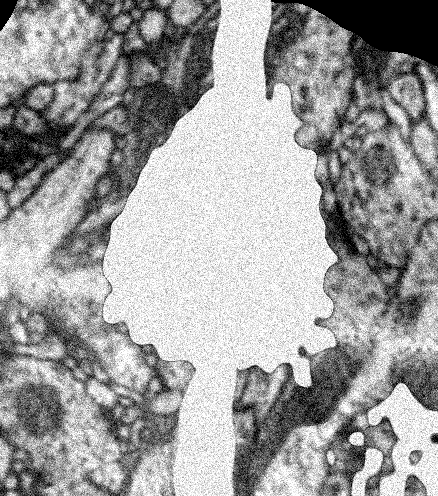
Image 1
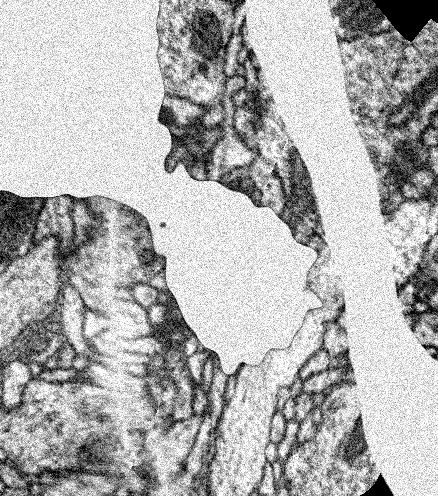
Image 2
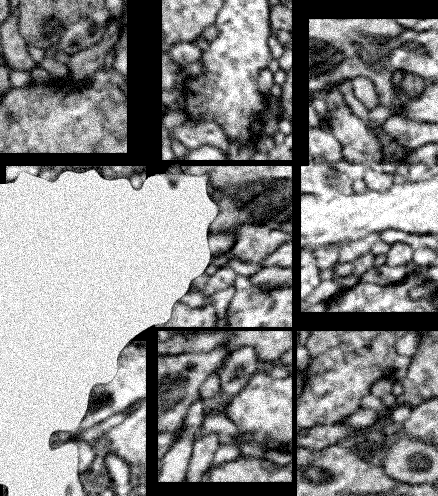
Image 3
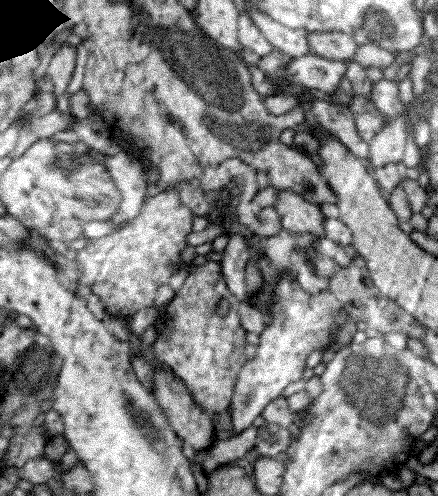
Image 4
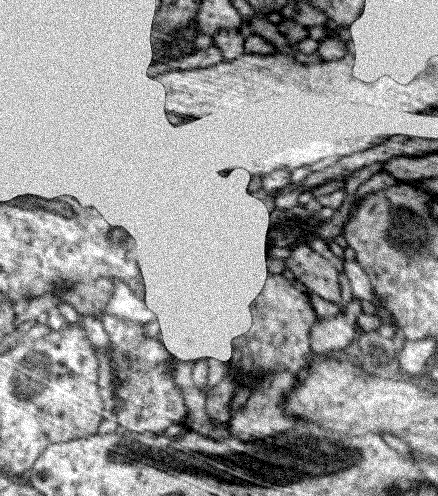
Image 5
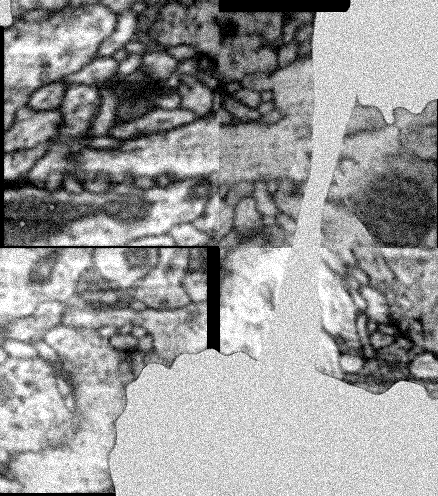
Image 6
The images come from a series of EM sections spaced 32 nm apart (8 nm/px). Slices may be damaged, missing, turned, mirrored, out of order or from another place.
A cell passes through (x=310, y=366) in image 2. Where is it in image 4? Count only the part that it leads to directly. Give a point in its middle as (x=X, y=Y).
(x=386, y=179)

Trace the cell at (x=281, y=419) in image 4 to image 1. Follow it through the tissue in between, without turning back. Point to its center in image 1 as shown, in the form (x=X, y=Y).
(x=131, y=415)

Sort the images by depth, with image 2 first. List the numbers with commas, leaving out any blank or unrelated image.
2, 5, 1, 6, 3, 4

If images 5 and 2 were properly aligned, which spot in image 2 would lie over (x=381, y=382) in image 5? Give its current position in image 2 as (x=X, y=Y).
(x=16, y=331)

